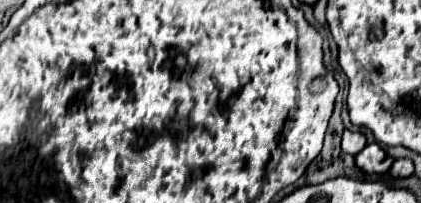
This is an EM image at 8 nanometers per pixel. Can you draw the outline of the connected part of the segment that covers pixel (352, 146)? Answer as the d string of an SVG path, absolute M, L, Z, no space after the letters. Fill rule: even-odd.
M344 130L344 136L342 136L342 150L344 150L346 154L352 154L352 156L354 156L354 154L358 154L364 146L366 146L364 134Z

